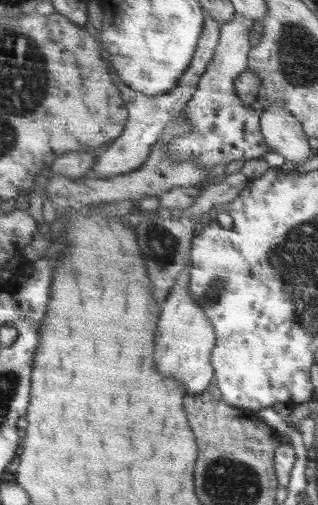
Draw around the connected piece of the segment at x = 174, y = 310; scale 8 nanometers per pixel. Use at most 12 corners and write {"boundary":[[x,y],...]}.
{"boundary":[[175,284],[158,320],[158,370],[202,395],[216,329]]}

